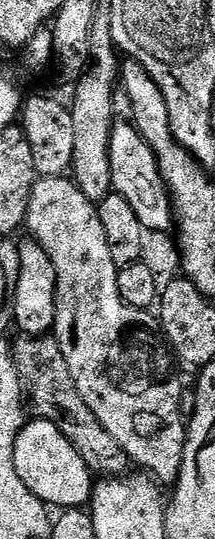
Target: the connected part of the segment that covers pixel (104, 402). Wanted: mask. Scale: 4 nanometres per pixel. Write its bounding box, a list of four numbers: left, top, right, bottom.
[25,176,187,486]

